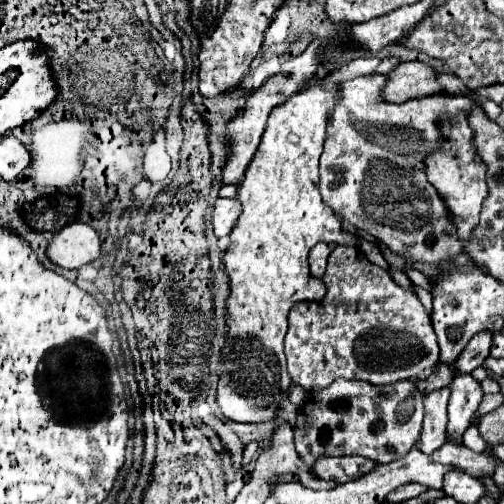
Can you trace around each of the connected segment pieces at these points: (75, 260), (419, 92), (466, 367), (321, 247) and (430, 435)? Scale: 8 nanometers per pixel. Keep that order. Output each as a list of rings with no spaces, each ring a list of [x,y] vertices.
[[[71,223],[53,235],[47,257],[63,269],[79,269],[101,257],[99,233],[87,223]]]
[[[407,61],[399,63],[391,73],[389,81],[383,89],[385,101],[403,103],[415,97],[433,95],[439,91],[439,73],[421,61]]]
[[[477,333],[467,347],[463,349],[463,353],[459,355],[455,367],[461,373],[471,373],[475,367],[483,365],[483,359],[489,355],[491,349],[491,341],[493,341],[493,333]]]
[[[317,243],[311,251],[309,251],[309,267],[311,267],[311,275],[313,277],[321,277],[327,265],[327,257],[329,257],[329,247],[327,243]]]
[[[437,389],[425,397],[425,421],[419,439],[419,449],[423,453],[433,453],[447,441],[445,425],[447,425],[447,399],[449,389]]]

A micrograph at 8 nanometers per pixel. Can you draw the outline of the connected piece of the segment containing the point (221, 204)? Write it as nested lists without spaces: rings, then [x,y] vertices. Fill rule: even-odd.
[[[217,199],[213,209],[213,231],[217,237],[231,233],[231,225],[239,219],[239,199]]]

